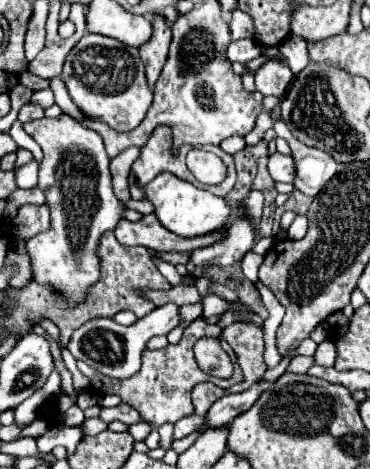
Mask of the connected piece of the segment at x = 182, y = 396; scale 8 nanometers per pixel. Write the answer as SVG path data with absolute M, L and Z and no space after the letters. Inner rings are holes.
M197 319L193 321L185 331L183 331L183 337L179 343L175 345L167 345L165 349L159 349L159 351L149 351L145 349L143 353L143 367L139 373L135 373L133 377L129 377L127 381L113 381L111 377L105 377L103 373L97 373L93 367L85 365L83 361L77 361L77 367L81 369L83 375L87 375L91 379L91 393L101 397L101 395L107 395L107 393L117 393L121 395L123 403L129 403L131 407L135 407L141 415L143 421L159 427L163 423L177 423L181 417L187 417L187 415L193 415L195 409L193 409L193 403L191 403L191 389L201 383L201 381L211 381L215 383L217 387L231 387L235 383L241 383L243 381L243 373L241 373L241 367L231 351L231 347L221 341L221 347L229 353L231 361L233 361L233 377L229 379L215 379L215 377L209 377L205 373L201 373L201 369L197 367L197 361L193 357L193 343L201 337L215 337L219 339L221 337L221 327L217 325L207 325L205 321Z

